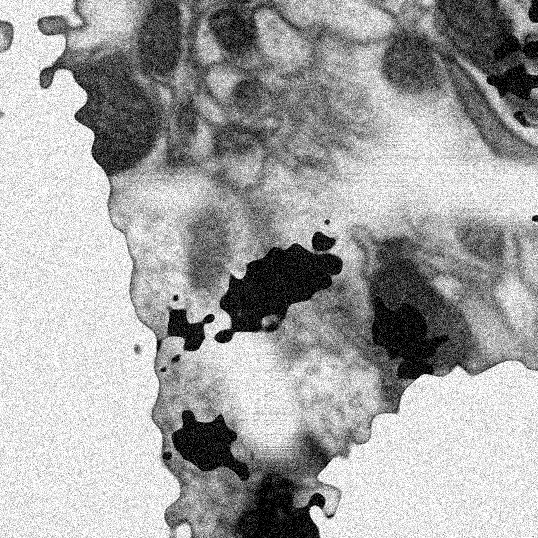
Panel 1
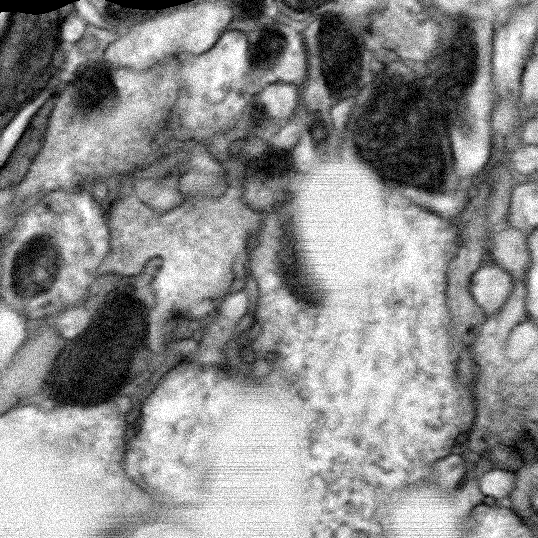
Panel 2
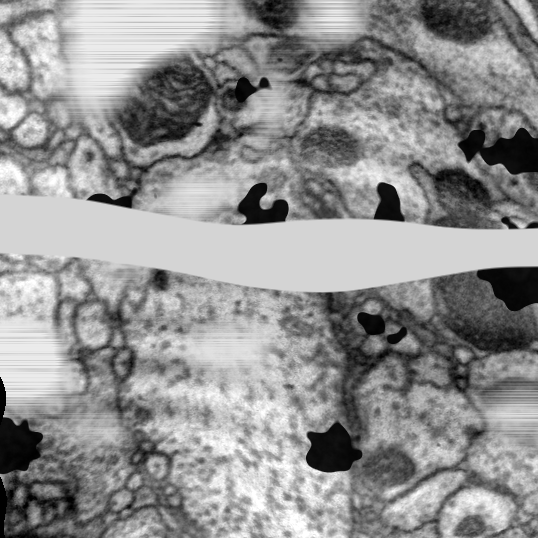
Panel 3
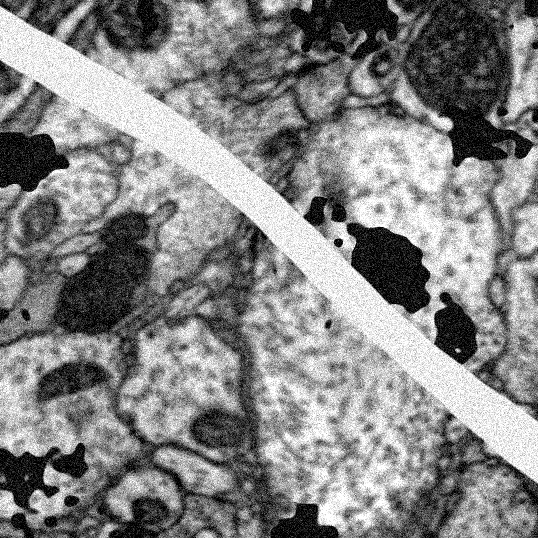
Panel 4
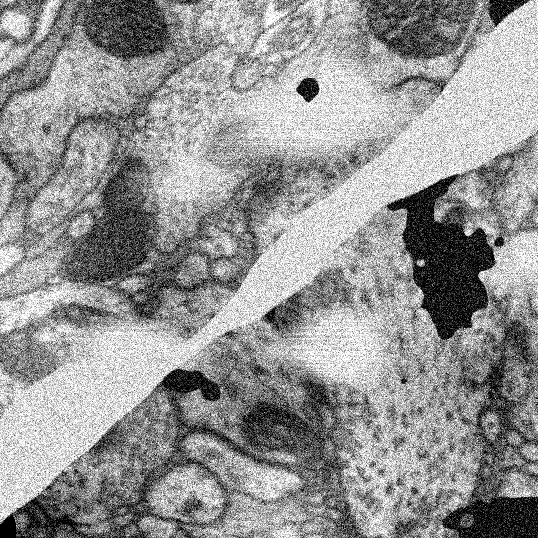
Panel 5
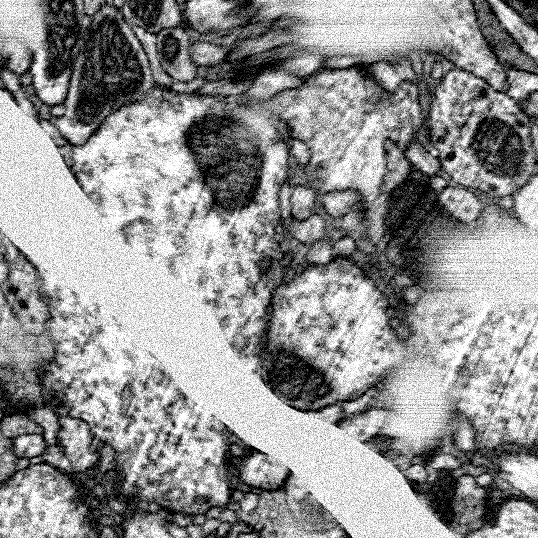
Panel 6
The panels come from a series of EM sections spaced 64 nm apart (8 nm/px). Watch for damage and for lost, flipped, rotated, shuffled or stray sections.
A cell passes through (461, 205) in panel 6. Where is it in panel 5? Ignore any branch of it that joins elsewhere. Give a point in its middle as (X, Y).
(82, 225)

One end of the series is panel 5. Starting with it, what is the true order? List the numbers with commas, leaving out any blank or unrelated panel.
5, 3, 4, 1, 2, 6

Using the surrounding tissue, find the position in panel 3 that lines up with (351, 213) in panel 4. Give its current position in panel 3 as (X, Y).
(251, 298)

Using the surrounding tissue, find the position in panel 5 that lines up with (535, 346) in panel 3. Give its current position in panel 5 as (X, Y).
(52, 283)

